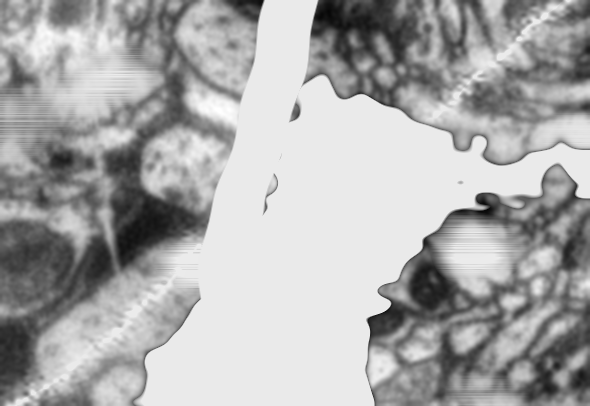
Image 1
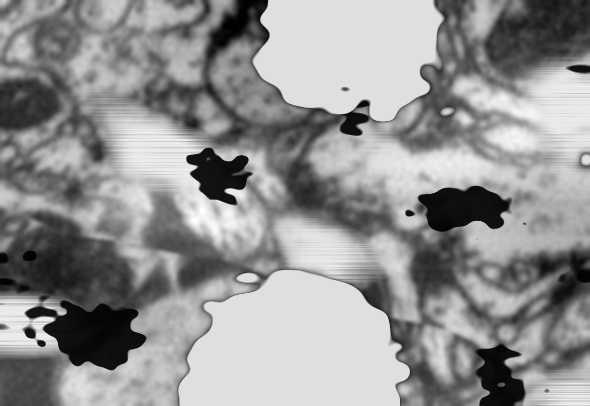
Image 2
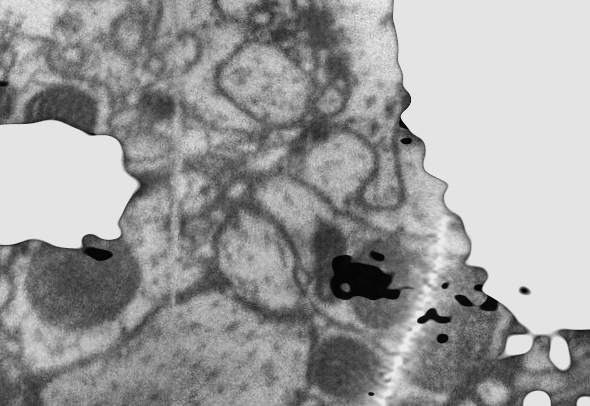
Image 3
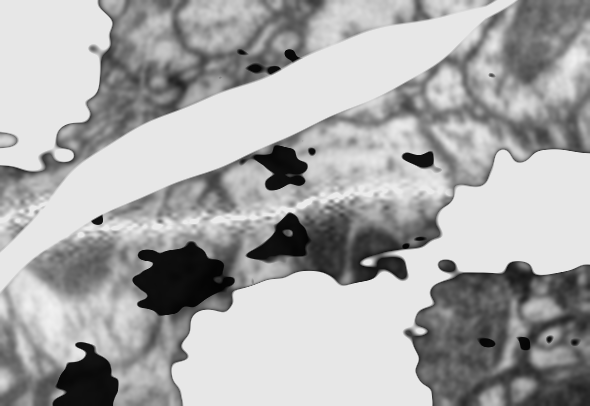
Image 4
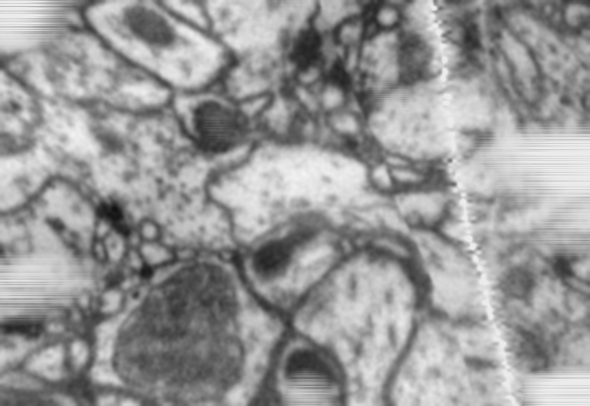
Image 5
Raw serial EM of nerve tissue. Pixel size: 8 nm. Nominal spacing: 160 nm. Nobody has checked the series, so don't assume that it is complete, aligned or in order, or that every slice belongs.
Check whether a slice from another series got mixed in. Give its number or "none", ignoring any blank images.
none

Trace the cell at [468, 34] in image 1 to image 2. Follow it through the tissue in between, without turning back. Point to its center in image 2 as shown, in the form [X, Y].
[482, 97]

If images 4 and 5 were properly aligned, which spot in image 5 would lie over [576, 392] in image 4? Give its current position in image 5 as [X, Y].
[46, 389]

